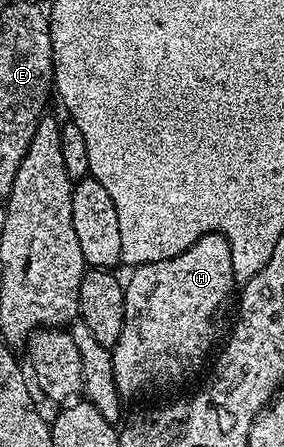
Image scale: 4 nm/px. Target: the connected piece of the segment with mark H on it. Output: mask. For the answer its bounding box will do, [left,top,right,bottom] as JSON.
[111,233,237,397]

